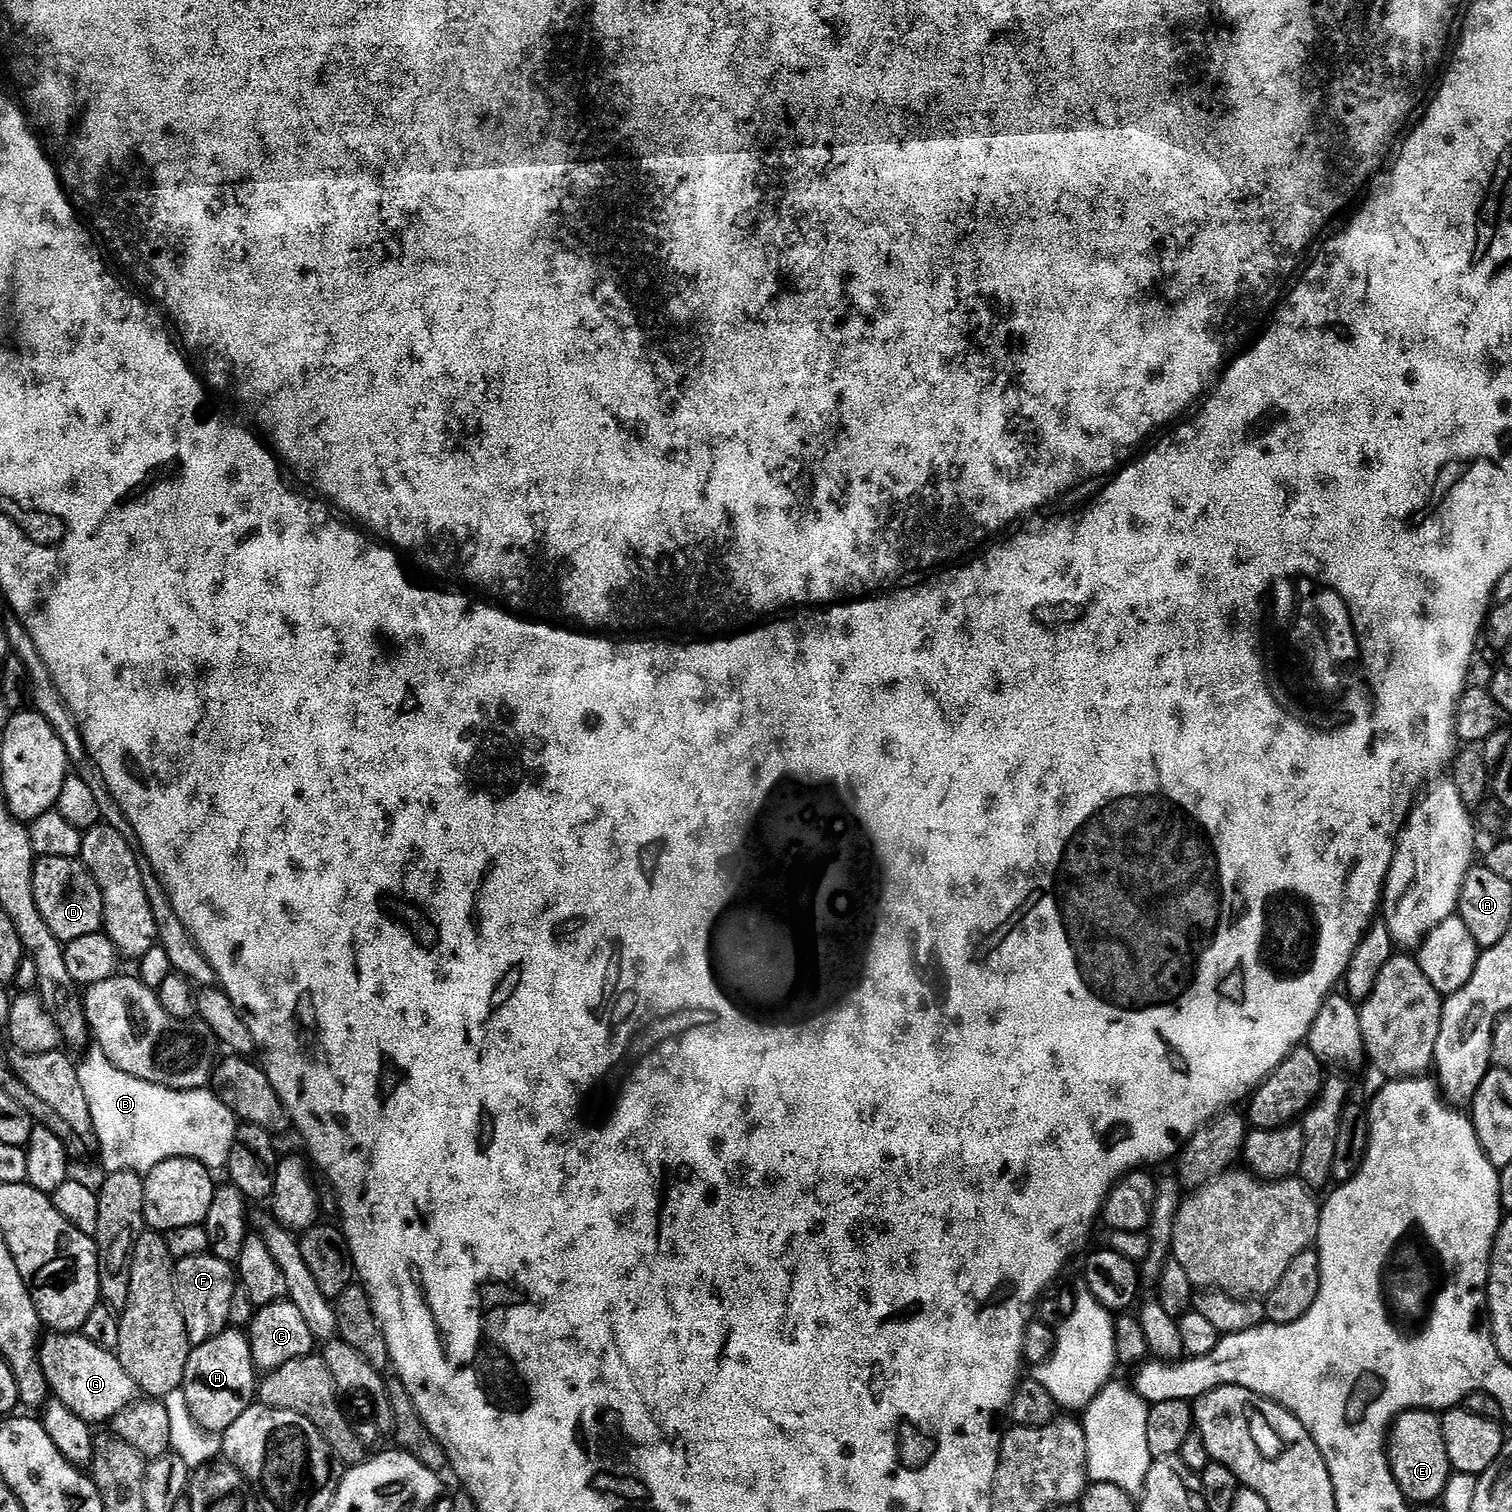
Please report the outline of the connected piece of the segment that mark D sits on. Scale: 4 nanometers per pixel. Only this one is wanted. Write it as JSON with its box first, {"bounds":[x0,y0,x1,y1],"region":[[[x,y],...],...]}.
{"bounds":[32,857,104,944],"region":[[[39,857],[32,866],[34,902],[38,902],[38,914],[46,918],[46,926],[61,944],[74,942],[74,938],[86,938],[100,932],[104,926],[104,899],[92,871],[77,858]]]}

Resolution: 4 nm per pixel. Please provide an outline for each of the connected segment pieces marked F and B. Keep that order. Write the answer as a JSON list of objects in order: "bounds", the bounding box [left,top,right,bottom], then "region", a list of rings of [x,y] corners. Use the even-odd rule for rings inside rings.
[{"bounds":[176,1254,238,1346],"region":[[[211,1254],[176,1261],[176,1299],[180,1301],[186,1334],[193,1346],[214,1338],[229,1327],[230,1298],[238,1287],[238,1276],[227,1260]]]},{"bounds":[78,1046,238,1174],"region":[[[99,1046],[89,1047],[84,1054],[84,1061],[78,1064],[78,1082],[82,1082],[82,1094],[86,1094],[86,1102],[90,1106],[94,1140],[100,1143],[100,1160],[104,1163],[105,1173],[147,1174],[154,1166],[158,1166],[158,1162],[166,1162],[170,1158],[197,1160],[209,1170],[227,1169],[230,1150],[238,1135],[238,1121],[215,1091],[196,1088],[192,1092],[176,1092],[173,1088],[158,1088],[118,1070],[118,1066],[110,1062]]]}]

